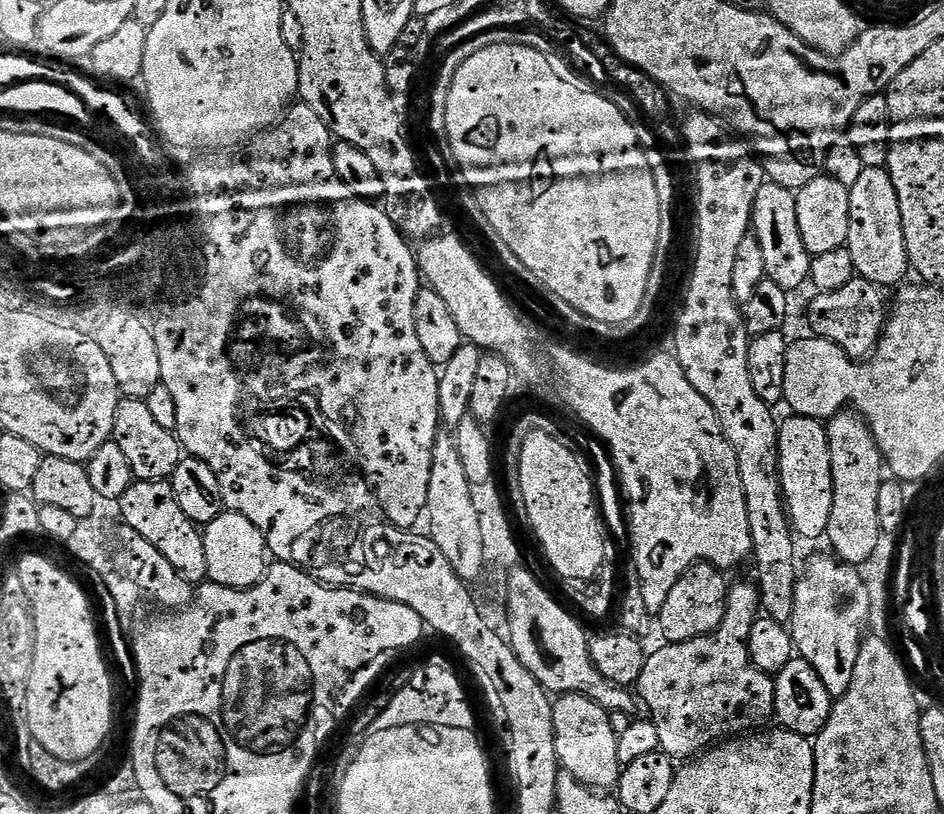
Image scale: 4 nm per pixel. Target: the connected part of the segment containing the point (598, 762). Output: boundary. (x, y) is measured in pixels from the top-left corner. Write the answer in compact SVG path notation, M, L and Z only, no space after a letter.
M578 694L561 695L552 705L552 713L561 769L597 790L615 789L620 782L622 765L618 758L620 738L614 730L610 713L598 706L598 702L590 702L590 698Z

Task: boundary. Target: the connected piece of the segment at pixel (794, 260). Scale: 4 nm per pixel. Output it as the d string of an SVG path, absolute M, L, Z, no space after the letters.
M765 182L762 190L758 190L758 198L754 198L751 231L762 246L762 258L766 258L764 274L767 279L778 282L778 286L782 286L782 290L790 294L795 293L795 288L809 283L813 256L806 250L806 242L802 242L802 230L798 230L798 206L793 189Z

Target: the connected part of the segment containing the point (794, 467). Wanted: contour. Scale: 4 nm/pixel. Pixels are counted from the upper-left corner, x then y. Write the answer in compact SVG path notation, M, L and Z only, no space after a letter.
M788 414L785 420L779 421L778 431L780 487L784 489L784 503L792 527L801 541L827 537L830 516L834 510L834 478L825 421Z

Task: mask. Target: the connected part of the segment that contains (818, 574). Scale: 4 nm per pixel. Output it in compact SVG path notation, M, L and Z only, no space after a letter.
M827 555L814 557L797 579L790 631L797 653L818 670L818 678L822 678L828 693L833 698L843 698L854 682L858 654L866 639L864 631L873 617L861 569L845 564L835 555Z

